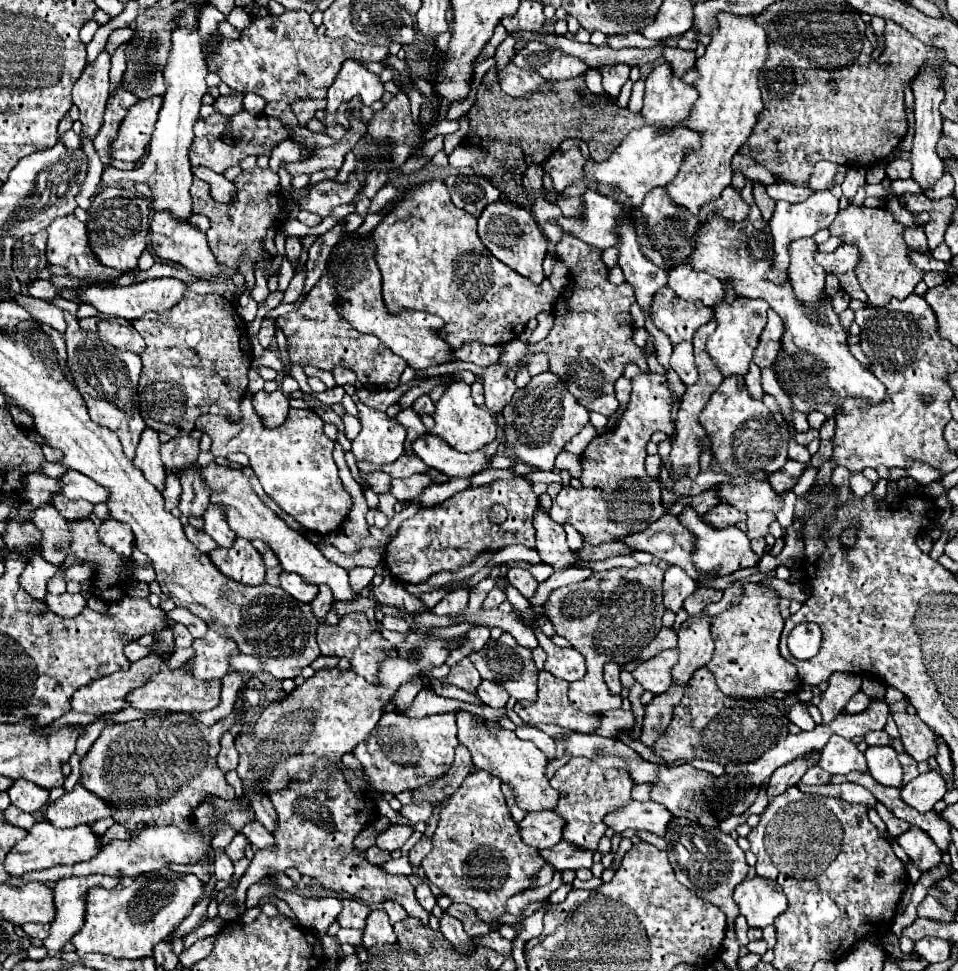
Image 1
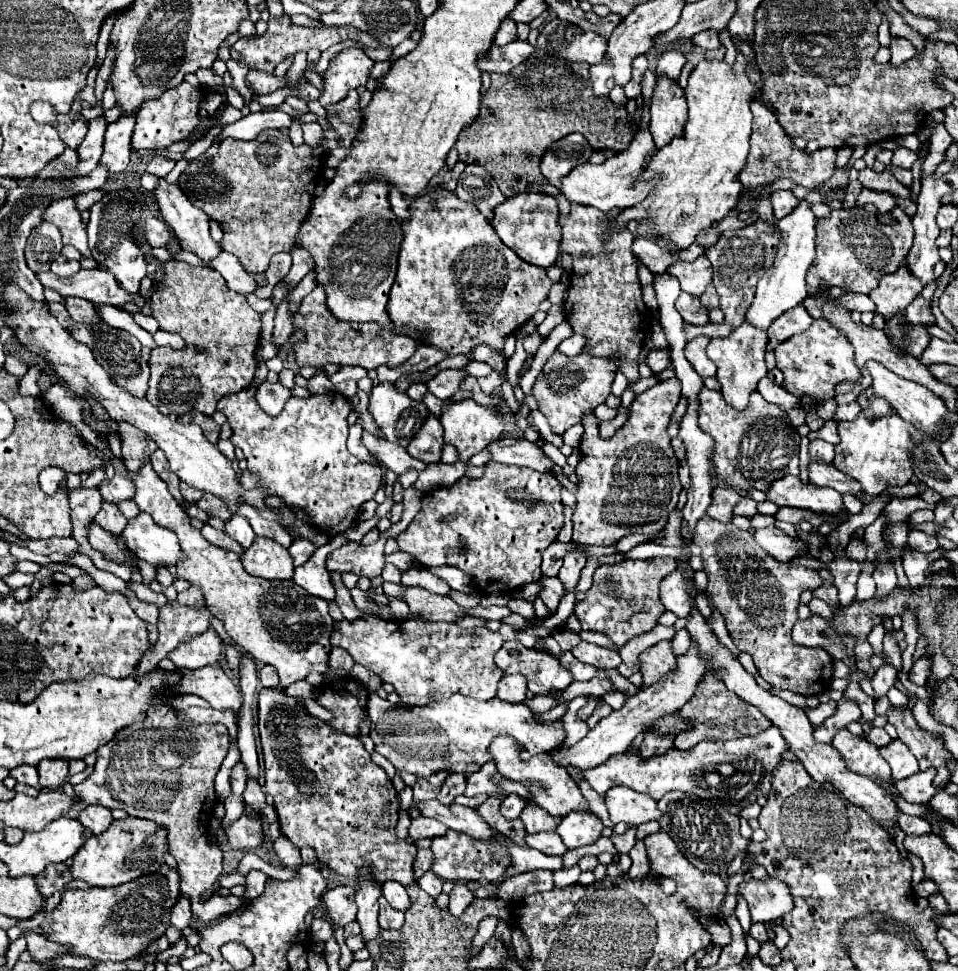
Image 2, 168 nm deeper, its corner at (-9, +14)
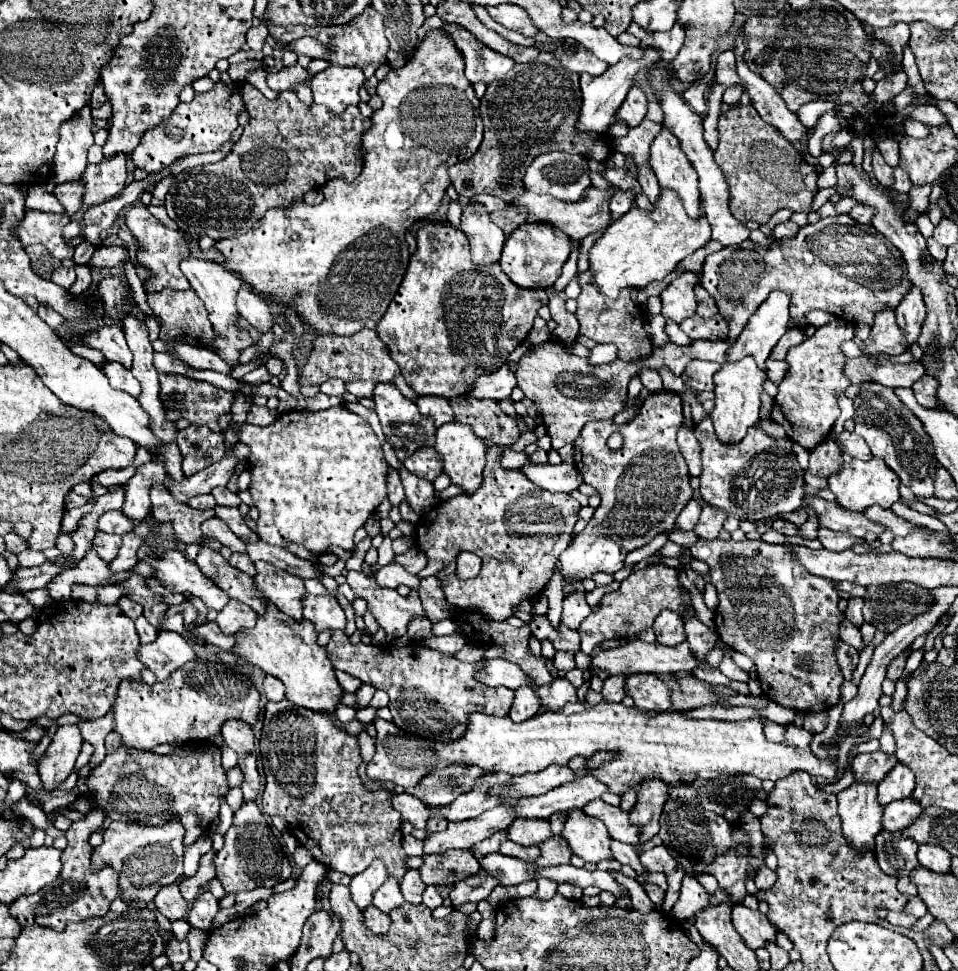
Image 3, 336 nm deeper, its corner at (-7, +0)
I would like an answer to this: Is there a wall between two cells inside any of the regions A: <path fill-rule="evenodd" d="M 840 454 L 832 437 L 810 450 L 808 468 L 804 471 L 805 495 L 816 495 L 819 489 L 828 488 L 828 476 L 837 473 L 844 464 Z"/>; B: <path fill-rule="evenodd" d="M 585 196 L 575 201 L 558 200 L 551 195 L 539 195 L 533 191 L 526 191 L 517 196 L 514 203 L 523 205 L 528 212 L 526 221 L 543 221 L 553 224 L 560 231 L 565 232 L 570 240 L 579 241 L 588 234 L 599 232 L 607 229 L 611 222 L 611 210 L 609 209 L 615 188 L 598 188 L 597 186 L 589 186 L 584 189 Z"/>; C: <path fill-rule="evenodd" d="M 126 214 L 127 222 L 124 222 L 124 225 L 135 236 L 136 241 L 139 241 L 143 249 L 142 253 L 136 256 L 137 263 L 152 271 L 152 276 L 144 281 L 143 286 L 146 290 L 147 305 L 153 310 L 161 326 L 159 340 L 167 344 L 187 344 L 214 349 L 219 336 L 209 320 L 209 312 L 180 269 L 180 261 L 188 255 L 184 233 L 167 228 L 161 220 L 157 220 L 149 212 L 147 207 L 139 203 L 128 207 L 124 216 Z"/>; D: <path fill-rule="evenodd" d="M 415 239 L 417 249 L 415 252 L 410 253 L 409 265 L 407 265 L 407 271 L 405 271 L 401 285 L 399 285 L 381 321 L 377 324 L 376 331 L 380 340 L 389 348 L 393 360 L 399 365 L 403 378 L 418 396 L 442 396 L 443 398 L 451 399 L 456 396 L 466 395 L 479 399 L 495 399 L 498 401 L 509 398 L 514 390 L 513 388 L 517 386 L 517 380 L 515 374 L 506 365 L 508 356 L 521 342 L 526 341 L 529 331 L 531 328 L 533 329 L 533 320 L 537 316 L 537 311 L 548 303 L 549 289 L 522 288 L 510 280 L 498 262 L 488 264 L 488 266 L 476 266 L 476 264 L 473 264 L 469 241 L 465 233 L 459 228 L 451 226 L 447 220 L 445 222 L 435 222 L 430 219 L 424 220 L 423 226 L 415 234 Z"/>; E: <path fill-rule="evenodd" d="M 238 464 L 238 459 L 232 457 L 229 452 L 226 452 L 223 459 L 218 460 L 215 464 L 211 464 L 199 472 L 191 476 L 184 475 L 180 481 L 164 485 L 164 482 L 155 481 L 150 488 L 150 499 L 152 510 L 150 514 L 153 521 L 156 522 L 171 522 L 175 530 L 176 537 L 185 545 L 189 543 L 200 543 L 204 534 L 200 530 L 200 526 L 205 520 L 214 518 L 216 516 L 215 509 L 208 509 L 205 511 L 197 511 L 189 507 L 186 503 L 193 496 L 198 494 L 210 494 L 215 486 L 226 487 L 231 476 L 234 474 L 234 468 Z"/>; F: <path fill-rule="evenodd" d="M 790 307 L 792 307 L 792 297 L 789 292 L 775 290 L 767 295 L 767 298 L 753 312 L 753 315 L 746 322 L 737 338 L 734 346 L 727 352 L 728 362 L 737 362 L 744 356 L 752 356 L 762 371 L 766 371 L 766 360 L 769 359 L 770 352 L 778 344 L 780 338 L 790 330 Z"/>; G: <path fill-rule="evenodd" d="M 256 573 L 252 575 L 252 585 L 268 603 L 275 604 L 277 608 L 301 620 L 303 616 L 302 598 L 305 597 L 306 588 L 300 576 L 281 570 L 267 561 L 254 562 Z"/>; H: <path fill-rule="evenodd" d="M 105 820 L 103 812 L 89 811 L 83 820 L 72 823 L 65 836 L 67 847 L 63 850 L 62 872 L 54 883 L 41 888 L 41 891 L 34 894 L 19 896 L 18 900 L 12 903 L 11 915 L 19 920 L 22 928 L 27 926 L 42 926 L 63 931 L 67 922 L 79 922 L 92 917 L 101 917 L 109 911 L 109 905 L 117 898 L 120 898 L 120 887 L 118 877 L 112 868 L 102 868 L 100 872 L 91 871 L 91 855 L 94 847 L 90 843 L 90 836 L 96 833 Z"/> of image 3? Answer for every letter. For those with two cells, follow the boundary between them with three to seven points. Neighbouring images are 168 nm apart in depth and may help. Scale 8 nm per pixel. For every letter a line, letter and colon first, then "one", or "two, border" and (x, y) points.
A: one
B: one
C: two, border (190, 287), (175, 289), (166, 286), (146, 293)
D: two, border (505, 365), (475, 376), (468, 383), (464, 394)
E: two, border (166, 485), (181, 502), (185, 503)
F: one
G: one
H: one

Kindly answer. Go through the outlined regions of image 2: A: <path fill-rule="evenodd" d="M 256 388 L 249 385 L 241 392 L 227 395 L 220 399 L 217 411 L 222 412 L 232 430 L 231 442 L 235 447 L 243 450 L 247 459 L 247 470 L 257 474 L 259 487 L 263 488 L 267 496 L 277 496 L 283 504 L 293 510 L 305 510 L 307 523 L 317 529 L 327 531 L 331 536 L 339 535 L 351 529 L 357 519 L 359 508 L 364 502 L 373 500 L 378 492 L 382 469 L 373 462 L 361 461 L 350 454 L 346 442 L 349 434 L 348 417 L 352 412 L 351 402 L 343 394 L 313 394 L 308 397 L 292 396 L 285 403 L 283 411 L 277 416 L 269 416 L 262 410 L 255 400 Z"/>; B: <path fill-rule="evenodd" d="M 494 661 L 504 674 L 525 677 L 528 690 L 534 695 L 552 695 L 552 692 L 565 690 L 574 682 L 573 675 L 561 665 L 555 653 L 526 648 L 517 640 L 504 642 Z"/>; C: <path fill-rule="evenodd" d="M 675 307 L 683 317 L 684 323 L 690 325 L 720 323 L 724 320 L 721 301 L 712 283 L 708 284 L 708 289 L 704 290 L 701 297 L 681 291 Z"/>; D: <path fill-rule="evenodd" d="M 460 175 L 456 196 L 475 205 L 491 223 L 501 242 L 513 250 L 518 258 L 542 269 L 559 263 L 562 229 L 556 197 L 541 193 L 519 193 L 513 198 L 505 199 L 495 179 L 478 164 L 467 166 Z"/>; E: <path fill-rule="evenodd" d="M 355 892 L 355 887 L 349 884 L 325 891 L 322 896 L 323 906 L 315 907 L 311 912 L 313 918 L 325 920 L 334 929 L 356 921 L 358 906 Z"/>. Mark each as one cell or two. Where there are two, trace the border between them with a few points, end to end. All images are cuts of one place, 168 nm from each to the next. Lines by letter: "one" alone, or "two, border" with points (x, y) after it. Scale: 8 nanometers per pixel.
A: one
B: one
C: two, border (700, 297), (700, 303), (707, 310), (710, 322)
D: two, border (506, 199), (494, 209), (491, 223)
E: one

